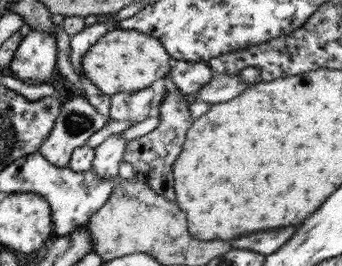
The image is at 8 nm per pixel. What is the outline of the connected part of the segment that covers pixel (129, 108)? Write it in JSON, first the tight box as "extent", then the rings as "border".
{"extent":[110,87,153,123],"border":[[[147,87],[139,91],[121,92],[110,96],[111,120],[130,120],[137,123],[147,119],[152,114],[150,104],[153,95],[153,89]]]}

